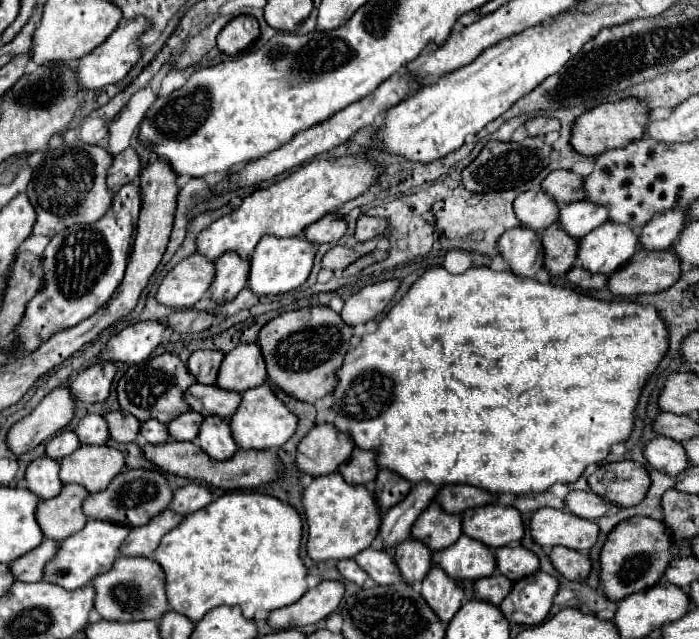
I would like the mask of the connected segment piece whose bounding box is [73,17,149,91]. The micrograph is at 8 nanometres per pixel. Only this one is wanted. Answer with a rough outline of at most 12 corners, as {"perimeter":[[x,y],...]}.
{"perimeter":[[143,17],[73,65],[81,91],[119,81],[141,57]]}

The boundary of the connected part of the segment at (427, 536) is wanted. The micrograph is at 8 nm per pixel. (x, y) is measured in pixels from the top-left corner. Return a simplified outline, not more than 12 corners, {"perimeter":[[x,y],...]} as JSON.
{"perimeter":[[431,503],[411,535],[433,551],[447,549],[461,535],[461,515]]}

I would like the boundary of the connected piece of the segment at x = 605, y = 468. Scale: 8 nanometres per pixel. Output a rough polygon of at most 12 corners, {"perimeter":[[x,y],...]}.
{"perimeter":[[637,461],[601,465],[589,487],[619,507],[643,501],[651,477]]}

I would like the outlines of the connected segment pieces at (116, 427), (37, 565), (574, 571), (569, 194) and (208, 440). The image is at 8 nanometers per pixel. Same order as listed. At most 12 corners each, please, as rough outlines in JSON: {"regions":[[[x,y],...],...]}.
{"regions":[[[123,411],[105,415],[111,439],[133,443],[141,421]],[[59,541],[43,543],[13,561],[17,581],[41,581],[43,567],[55,557]],[[555,547],[551,561],[569,581],[585,581],[593,569],[587,555]],[[553,171],[541,185],[557,203],[585,199],[583,175]],[[203,421],[197,443],[217,461],[239,449],[231,439],[229,421]]]}

